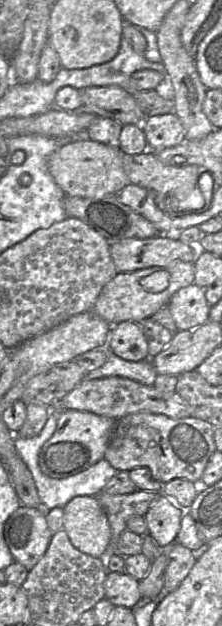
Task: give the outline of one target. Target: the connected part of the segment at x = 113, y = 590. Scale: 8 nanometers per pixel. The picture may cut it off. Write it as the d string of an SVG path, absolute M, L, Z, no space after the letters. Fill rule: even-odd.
M108 572L104 588L105 599L108 599L114 606L132 609L142 600L139 581L126 572Z

